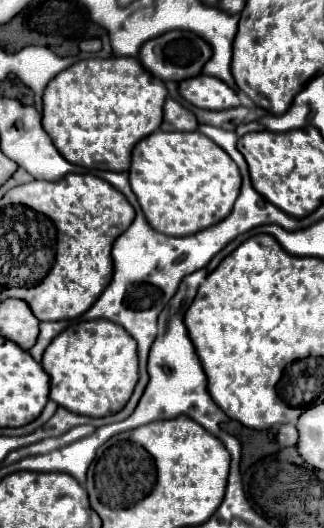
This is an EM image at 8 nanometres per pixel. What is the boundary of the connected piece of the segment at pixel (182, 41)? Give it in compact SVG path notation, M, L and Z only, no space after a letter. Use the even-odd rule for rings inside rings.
M170 31L156 39L146 41L138 53L138 61L142 63L142 67L146 67L146 71L150 71L152 75L158 75L162 81L178 83L182 79L200 75L202 67L210 59L210 55L212 55L212 49L208 47L208 43L204 43L204 39L200 39L188 31Z

